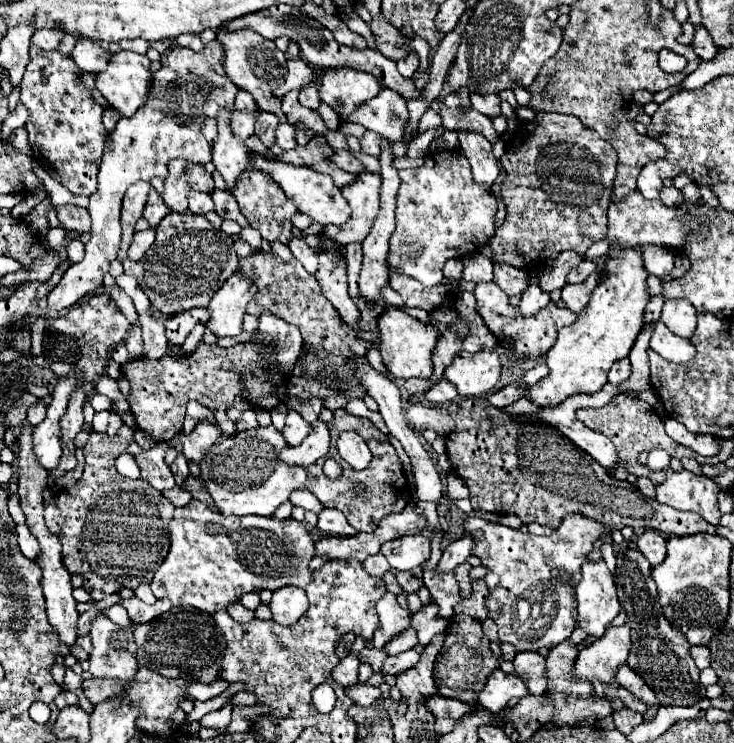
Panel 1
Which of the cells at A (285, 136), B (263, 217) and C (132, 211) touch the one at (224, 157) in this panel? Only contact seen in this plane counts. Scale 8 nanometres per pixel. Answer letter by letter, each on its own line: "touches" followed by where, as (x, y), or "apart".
A: apart
B: touches (237, 179)
C: apart

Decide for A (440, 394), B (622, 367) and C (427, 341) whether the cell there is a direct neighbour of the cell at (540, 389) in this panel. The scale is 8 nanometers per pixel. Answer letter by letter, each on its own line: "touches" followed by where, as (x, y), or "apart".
A: apart
B: touches (612, 365)
C: apart

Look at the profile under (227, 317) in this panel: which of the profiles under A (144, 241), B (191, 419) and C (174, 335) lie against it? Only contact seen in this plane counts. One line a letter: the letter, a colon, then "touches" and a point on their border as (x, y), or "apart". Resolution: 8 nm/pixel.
A: apart
B: apart
C: touches (207, 316)

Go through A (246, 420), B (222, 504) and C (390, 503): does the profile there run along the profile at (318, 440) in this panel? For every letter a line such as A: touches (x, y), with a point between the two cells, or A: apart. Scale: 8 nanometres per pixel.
A: apart
B: touches (285, 462)
C: touches (328, 449)

